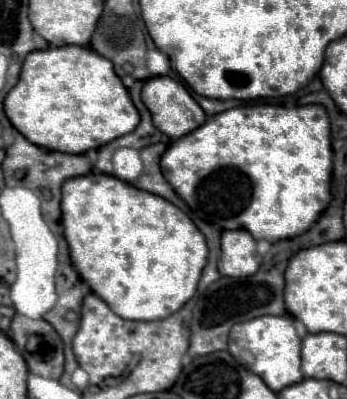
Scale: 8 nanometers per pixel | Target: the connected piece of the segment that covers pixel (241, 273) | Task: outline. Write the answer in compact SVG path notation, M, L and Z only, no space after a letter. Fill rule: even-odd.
M224 231L218 271L226 277L248 277L258 271L262 257L256 251L256 239L248 231Z

